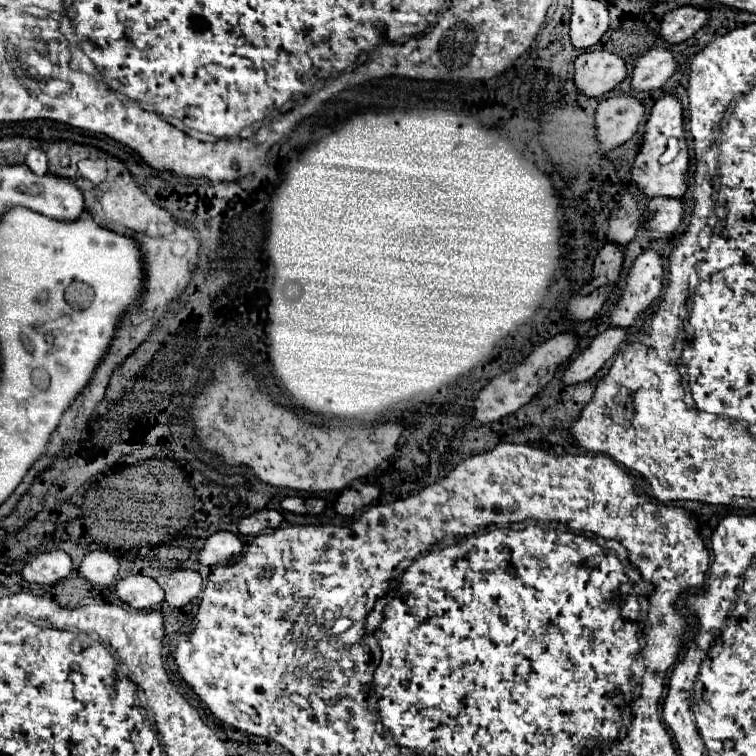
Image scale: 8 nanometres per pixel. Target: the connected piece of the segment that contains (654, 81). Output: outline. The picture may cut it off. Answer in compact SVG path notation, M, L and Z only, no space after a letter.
M652 48L638 58L632 72L632 88L656 90L660 88L678 68L678 60L670 48Z

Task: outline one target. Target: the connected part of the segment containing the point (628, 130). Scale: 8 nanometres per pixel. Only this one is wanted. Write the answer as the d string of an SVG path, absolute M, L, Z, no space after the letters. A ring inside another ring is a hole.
M632 94L606 96L596 110L596 128L602 150L608 152L630 140L644 120L644 104Z

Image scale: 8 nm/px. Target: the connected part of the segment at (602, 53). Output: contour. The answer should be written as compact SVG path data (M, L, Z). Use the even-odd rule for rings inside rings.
M606 48L582 52L576 58L574 68L576 68L576 76L574 76L576 86L586 96L592 96L592 98L604 96L606 92L610 92L628 74L626 62L618 54Z

